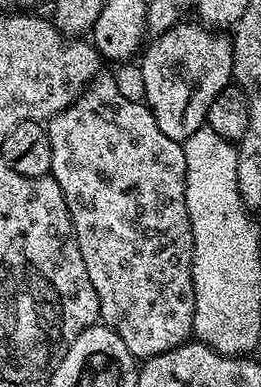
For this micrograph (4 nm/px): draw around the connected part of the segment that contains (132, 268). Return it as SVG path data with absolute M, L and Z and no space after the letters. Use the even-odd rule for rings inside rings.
M94 75L89 85L85 87L85 91L77 97L77 101L67 106L62 112L55 113L48 120L47 131L51 142L51 174L55 182L59 182L59 190L63 190L67 210L71 214L73 232L77 235L79 254L83 254L83 262L87 265L87 278L91 278L91 286L95 286L95 294L99 298L100 323L115 334L119 334L119 338L123 338L123 346L127 346L127 350L131 350L131 354L138 361L144 362L152 356L158 356L167 350L179 347L193 336L195 294L193 293L193 235L187 214L187 194L185 193L187 178L185 149L182 141L167 138L167 134L159 130L159 122L155 122L149 105L140 99L137 100L128 100L121 93L115 77Z

